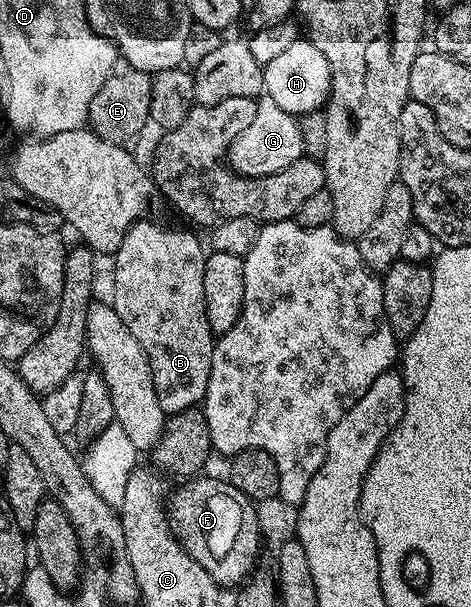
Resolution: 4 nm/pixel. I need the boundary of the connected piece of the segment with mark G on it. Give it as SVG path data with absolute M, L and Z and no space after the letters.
M264 95L257 100L254 119L246 131L242 131L242 135L238 135L238 139L234 139L226 150L226 164L233 173L241 173L244 177L265 177L290 167L290 163L303 156L305 152L299 120L293 114L282 111L274 99Z

